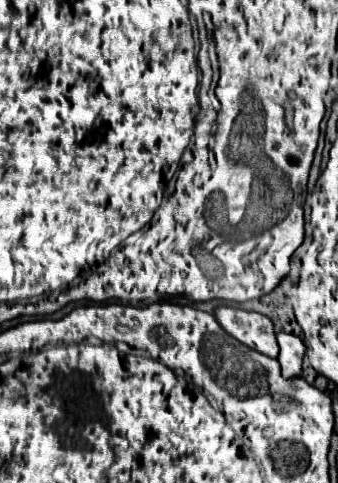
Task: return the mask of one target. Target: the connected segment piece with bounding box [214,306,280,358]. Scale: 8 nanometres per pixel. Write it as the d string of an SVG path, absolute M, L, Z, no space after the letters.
M232 306L216 308L214 316L220 322L220 326L242 344L270 358L278 358L280 346L276 340L276 328L268 316L262 316L258 312L246 312Z

